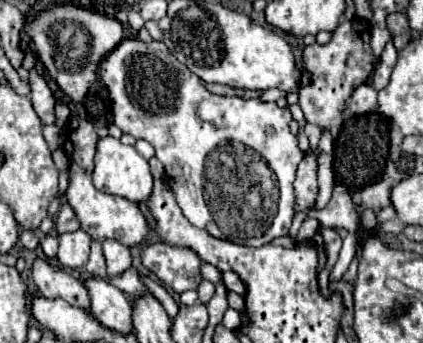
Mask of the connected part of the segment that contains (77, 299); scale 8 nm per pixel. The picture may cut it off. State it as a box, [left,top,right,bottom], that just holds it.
[32,257,90,311]

